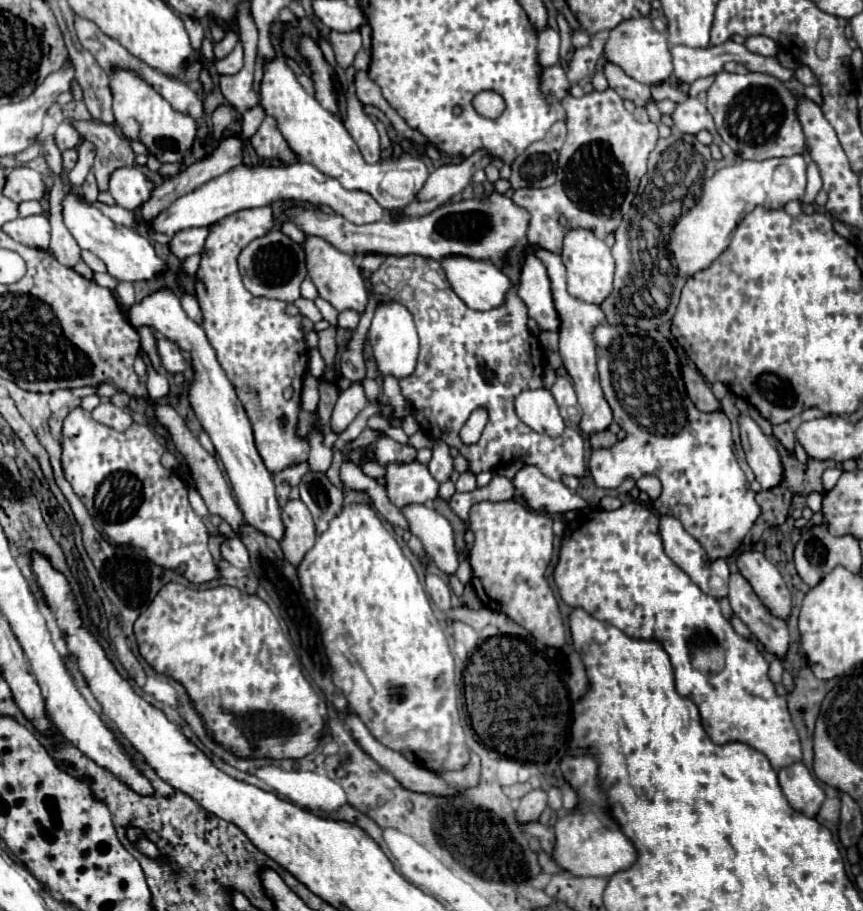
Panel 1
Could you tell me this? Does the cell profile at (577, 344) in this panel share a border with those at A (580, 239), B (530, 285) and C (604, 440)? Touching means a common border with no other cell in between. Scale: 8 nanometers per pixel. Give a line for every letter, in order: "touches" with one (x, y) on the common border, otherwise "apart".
A: touches (567, 289)
B: touches (550, 287)
C: touches (600, 432)

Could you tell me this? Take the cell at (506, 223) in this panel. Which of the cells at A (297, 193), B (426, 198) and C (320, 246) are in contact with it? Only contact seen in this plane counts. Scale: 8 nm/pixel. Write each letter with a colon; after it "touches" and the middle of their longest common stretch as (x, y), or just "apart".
A: touches (358, 224)
B: touches (428, 212)
C: touches (332, 245)

